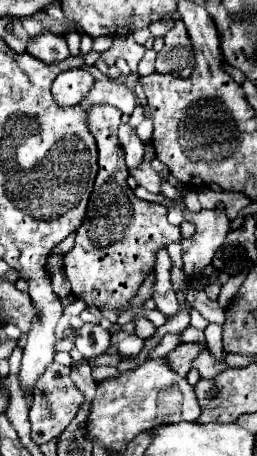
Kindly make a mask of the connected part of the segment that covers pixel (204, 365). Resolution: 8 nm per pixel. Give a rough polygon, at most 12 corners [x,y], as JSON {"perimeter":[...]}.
{"perimeter":[[208,352],[192,360],[202,378],[214,378],[226,370],[224,360],[214,362]]}

